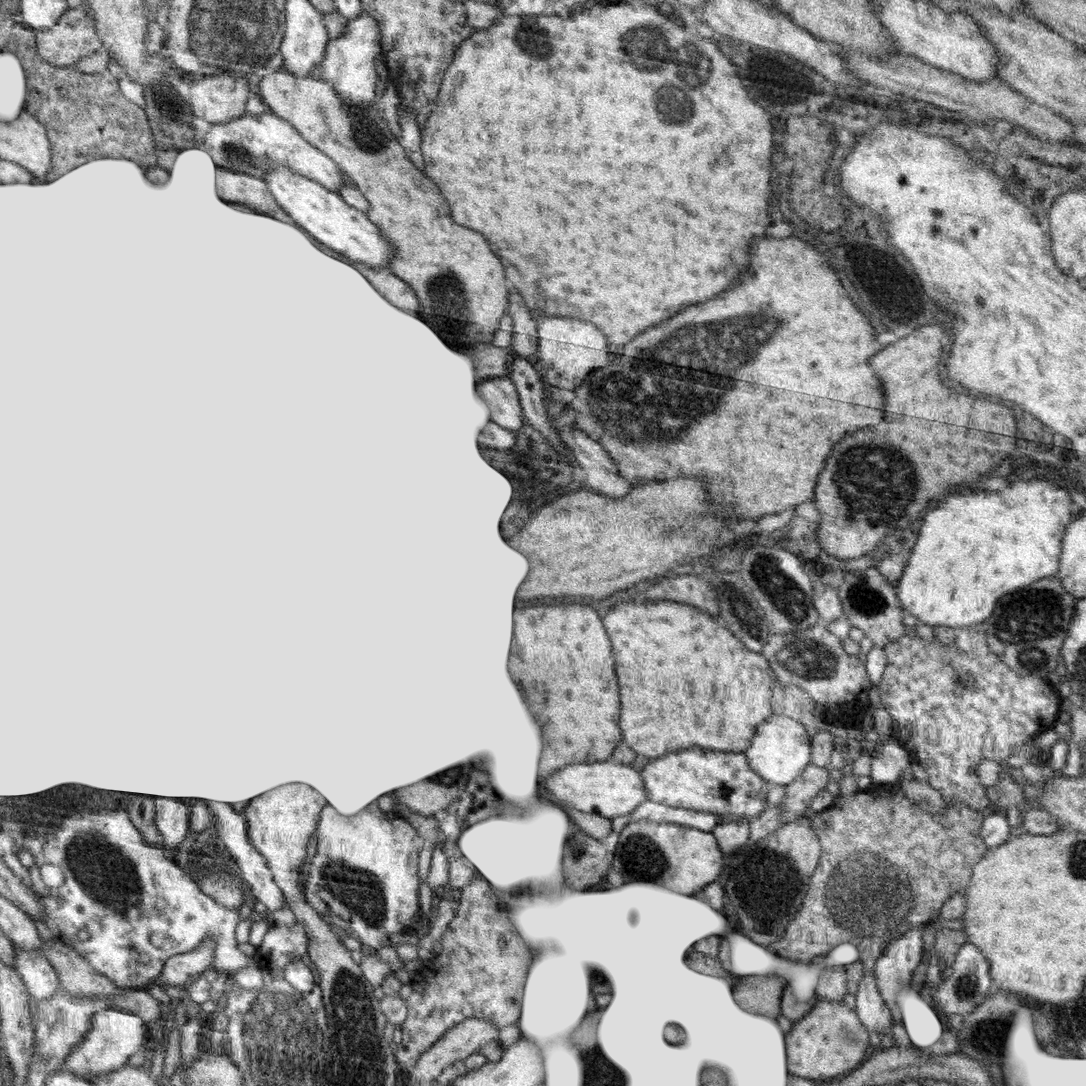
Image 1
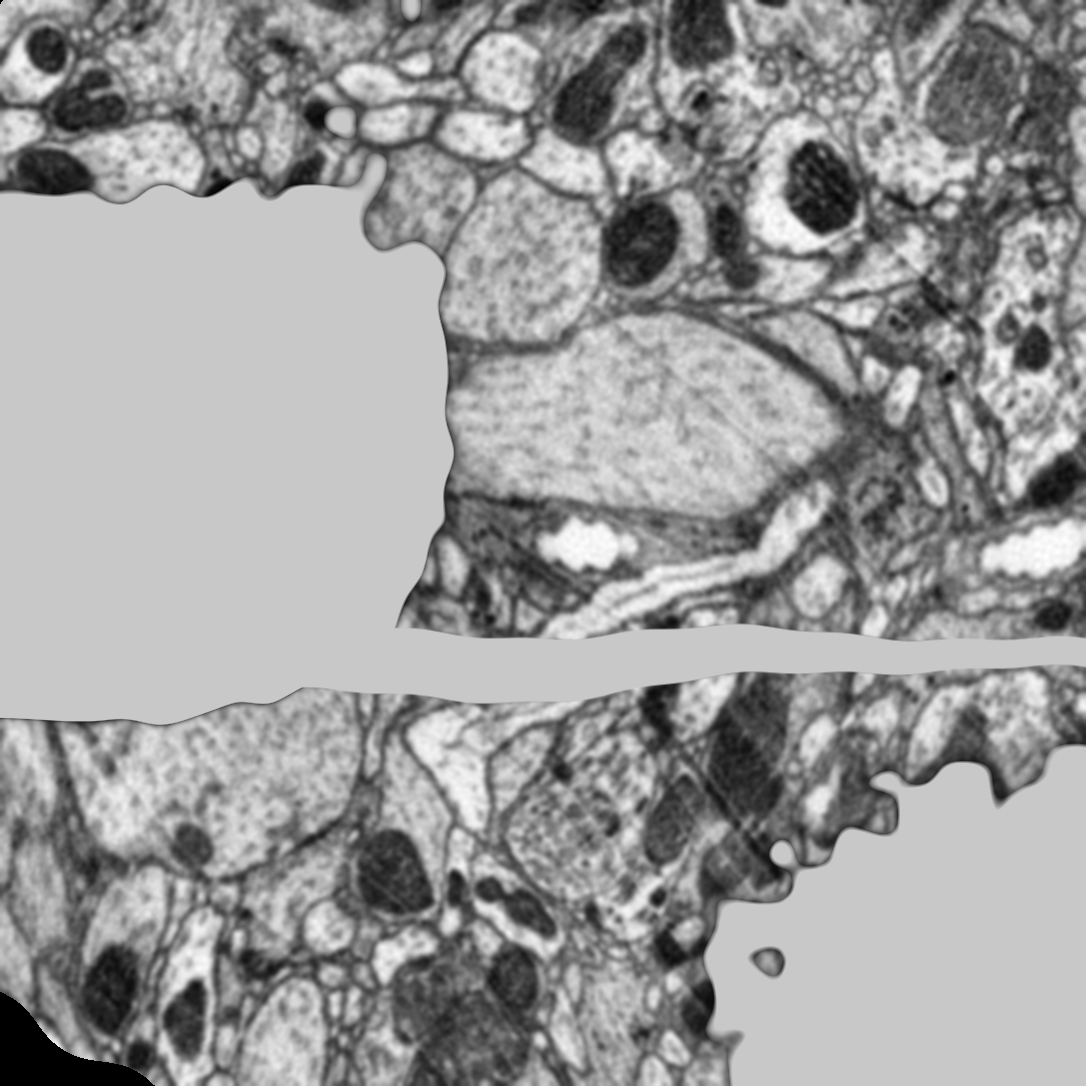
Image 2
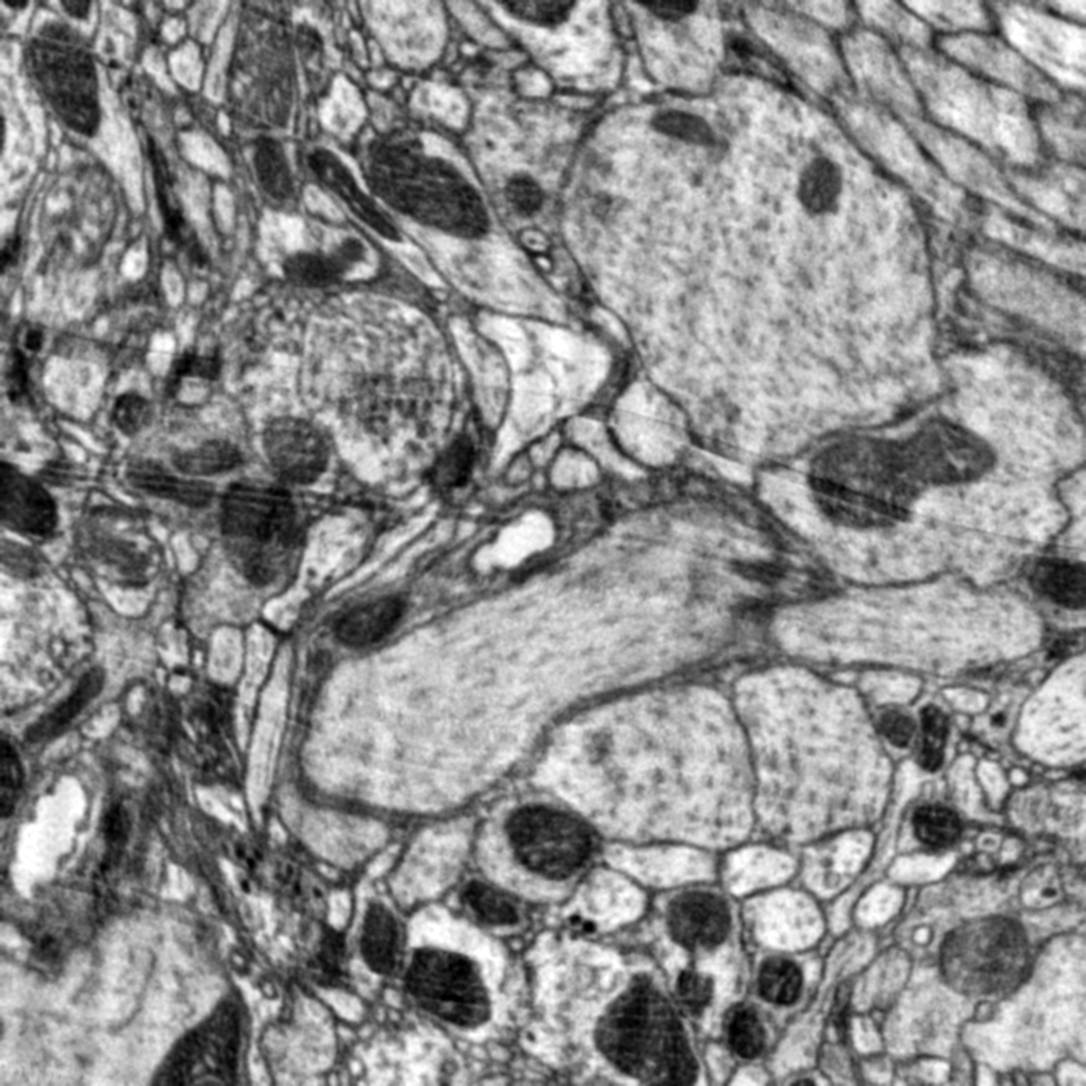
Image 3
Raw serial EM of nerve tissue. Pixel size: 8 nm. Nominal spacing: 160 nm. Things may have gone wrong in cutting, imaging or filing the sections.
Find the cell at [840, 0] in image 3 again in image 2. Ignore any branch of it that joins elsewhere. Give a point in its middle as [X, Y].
[9, 963]

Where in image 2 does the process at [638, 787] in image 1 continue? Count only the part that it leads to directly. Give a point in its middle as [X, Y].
[576, 168]

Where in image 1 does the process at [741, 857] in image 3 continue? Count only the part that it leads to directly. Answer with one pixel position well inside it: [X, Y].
[714, 781]

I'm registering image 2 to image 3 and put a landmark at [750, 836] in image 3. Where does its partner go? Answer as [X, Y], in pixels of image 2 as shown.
[491, 177]

